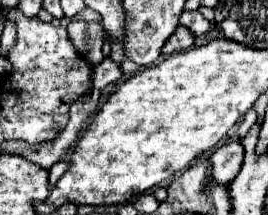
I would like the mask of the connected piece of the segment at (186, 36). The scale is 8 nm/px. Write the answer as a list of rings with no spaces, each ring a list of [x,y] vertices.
[[[176,28],[176,32],[168,38],[168,44],[164,44],[164,54],[176,54],[192,48],[194,36],[186,28]]]

